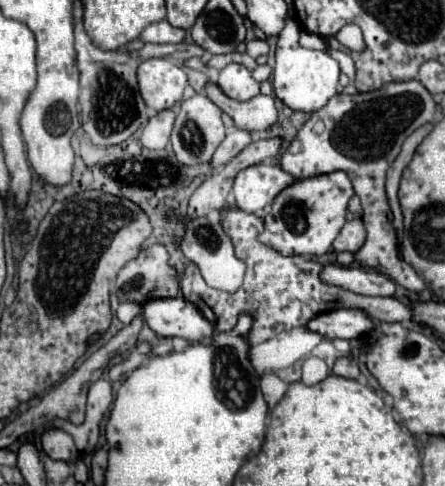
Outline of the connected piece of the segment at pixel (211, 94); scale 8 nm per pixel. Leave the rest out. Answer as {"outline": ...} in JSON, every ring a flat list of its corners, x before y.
{"outline":[[217,85,205,87,207,97,221,107,239,129,243,131,267,131,277,123,279,111,275,107,275,99,271,95,257,95,249,101,233,101,229,99]]}

